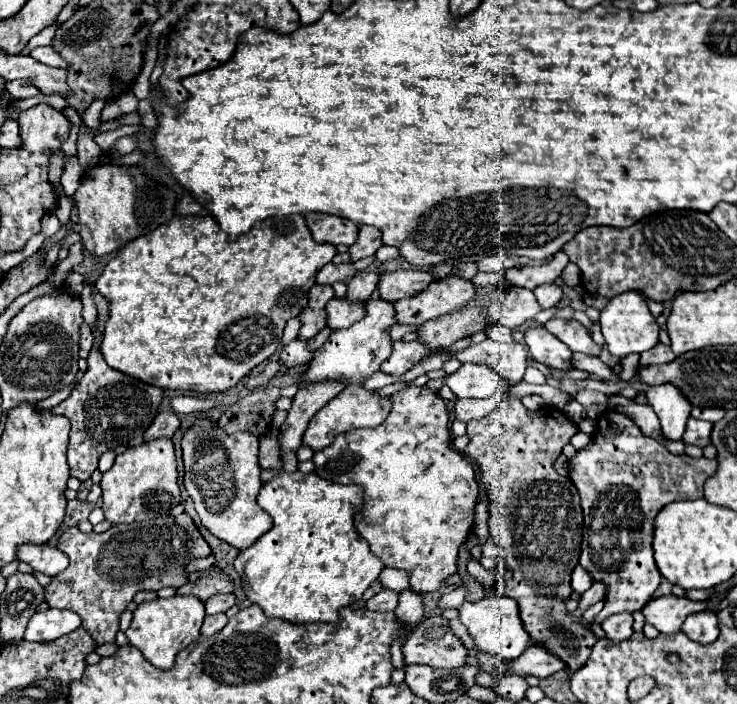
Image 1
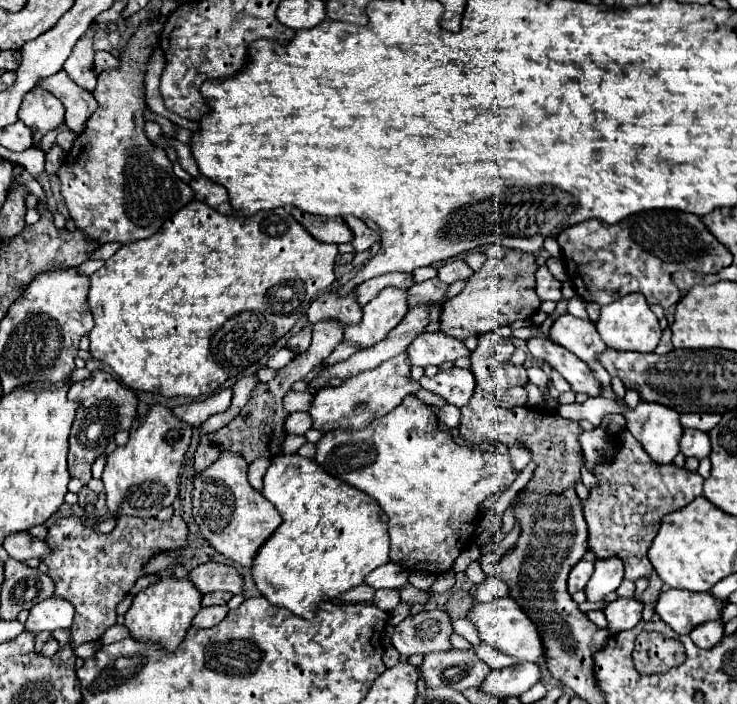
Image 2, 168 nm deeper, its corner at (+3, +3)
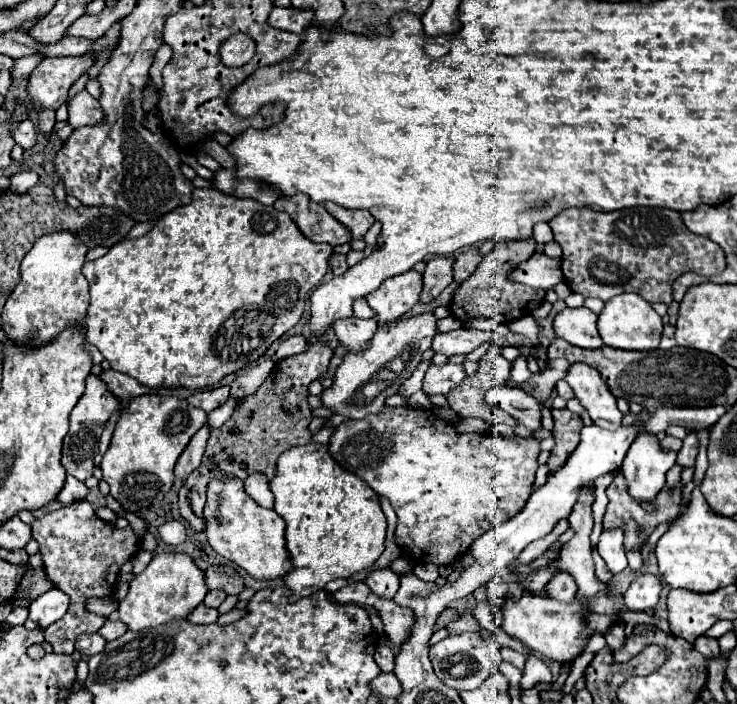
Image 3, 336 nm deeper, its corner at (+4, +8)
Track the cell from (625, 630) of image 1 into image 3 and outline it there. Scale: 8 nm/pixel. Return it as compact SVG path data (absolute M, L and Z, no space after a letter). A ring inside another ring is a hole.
M640 574L632 580L630 588L624 592L624 600L630 610L648 612L648 610L654 610L654 606L658 604L660 592L662 592L662 582L658 576Z

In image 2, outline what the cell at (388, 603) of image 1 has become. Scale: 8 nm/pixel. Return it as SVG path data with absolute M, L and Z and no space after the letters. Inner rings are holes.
M379 589L377 593L375 593L375 597L373 597L373 603L377 605L377 607L381 607L383 611L391 611L391 609L395 609L397 605L399 605L399 593L397 591L393 591L393 589Z

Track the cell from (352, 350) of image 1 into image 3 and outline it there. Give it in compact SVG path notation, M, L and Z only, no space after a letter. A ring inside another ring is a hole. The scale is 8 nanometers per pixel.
M408 270L406 274L392 276L382 282L382 286L366 296L370 308L376 312L376 322L386 324L398 320L420 300L422 292L422 274Z

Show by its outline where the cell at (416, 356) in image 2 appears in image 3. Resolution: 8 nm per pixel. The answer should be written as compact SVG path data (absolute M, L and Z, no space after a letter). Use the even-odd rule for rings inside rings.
M458 328L454 332L446 332L446 334L436 334L432 348L440 354L446 356L454 356L454 354L468 354L474 348L478 348L484 342L492 342L494 334L492 332L480 332L480 330L466 330L466 328Z

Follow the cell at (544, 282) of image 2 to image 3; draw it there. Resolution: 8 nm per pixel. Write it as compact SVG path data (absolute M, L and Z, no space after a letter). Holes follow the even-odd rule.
M540 252L532 254L532 258L522 262L520 266L516 266L516 270L512 270L512 274L508 274L508 278L512 282L520 282L524 286L542 288L542 290L550 290L558 282L564 280L562 270L560 270L560 260L548 258L546 254L540 254Z

